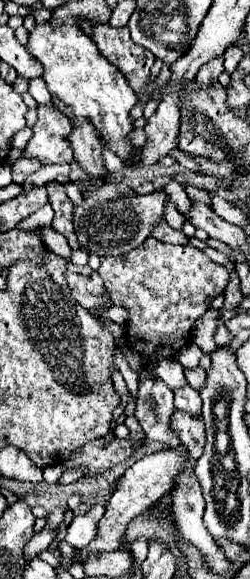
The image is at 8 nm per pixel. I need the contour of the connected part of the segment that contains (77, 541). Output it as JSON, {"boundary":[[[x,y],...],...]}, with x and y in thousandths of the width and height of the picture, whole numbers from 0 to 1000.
{"boundary":[[[364,874],[348,888],[300,891],[276,905],[260,933],[308,948],[348,943],[388,922],[388,902],[404,898],[412,884],[412,874]]]}

